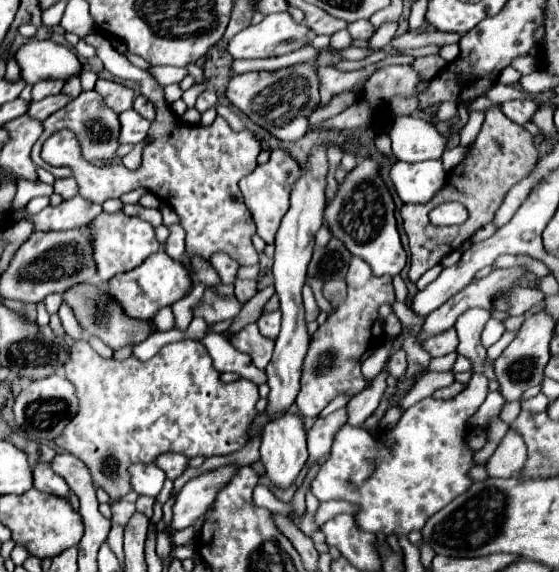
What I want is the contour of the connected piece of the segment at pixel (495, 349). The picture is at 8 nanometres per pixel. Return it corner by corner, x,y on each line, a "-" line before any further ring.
505,332
503,336
501,336
501,340
499,342
495,342
491,347
487,349
487,358
489,358
489,363
493,364
497,359
497,356
509,346
509,342
515,338
515,332

